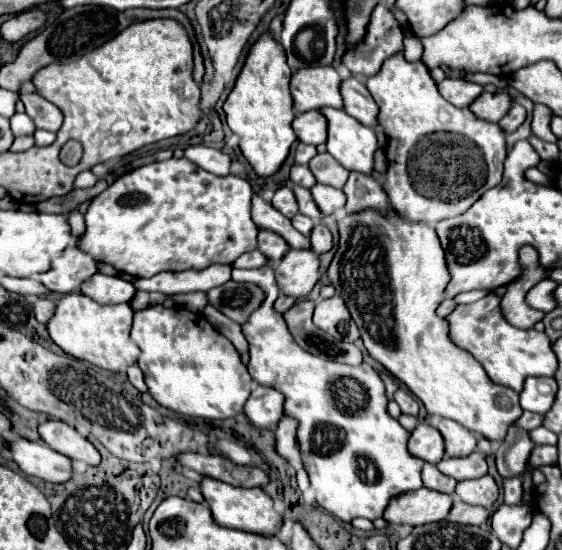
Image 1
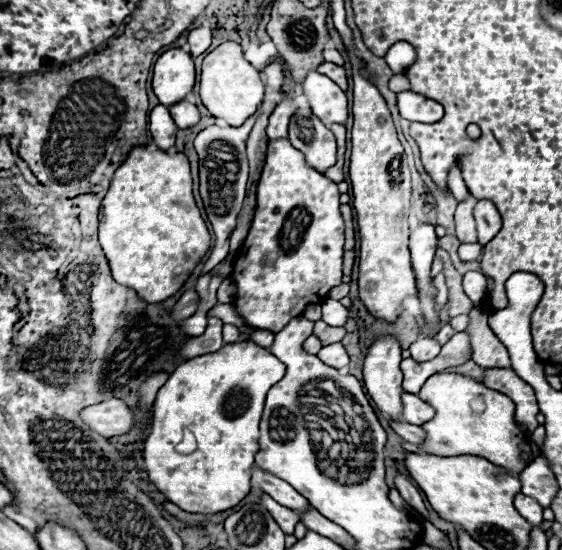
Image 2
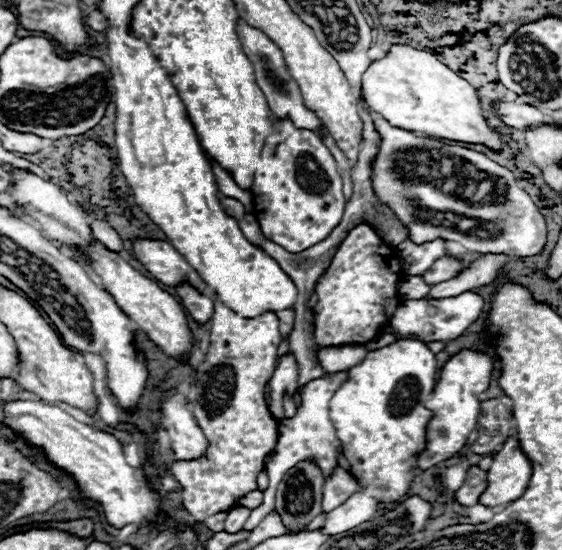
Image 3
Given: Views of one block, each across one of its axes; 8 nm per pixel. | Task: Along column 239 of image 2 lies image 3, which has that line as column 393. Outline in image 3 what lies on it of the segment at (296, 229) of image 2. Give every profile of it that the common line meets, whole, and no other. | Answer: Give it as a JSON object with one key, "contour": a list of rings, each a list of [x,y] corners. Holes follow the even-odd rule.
{"contour":[[[358,224],[354,226],[348,236],[342,240],[338,246],[336,254],[332,256],[330,266],[326,272],[320,276],[316,284],[316,296],[318,302],[314,306],[314,340],[320,348],[330,348],[330,346],[346,346],[346,344],[366,344],[374,336],[380,334],[382,324],[390,320],[394,314],[394,308],[398,308],[400,298],[396,294],[396,284],[402,278],[402,268],[398,264],[396,252],[386,246],[376,232],[368,224]]]}

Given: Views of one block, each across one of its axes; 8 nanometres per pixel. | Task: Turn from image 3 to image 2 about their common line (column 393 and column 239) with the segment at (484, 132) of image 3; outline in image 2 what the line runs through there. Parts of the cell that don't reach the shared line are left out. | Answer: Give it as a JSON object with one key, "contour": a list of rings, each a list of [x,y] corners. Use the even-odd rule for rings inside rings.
{"contour":[[[224,42],[204,58],[200,74],[200,100],[212,116],[226,120],[230,126],[240,126],[256,112],[262,98],[264,82],[260,80],[260,72],[244,60],[240,44]]]}

